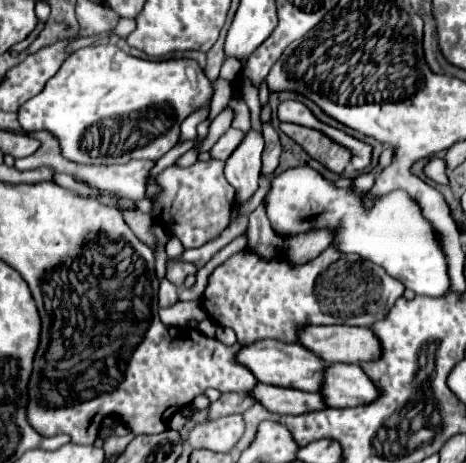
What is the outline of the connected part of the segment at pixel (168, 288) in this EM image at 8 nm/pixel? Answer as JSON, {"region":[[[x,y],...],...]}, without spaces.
{"region":[[[161,280],[161,288],[159,288],[159,306],[167,308],[173,306],[177,302],[177,288],[169,282],[169,280]]]}

